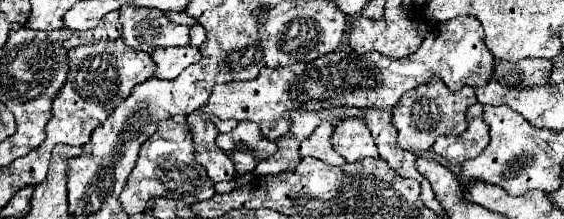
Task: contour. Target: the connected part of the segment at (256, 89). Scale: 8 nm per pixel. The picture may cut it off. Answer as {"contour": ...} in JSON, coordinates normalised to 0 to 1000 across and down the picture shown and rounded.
{"contour":[[[812,73],[798,100],[773,110],[741,237],[695,274],[670,237],[628,247],[621,237],[589,237],[557,283],[525,283],[507,311],[465,311],[457,356],[440,374],[408,374],[379,393],[372,457],[333,521],[333,603],[344,630],[348,731],[365,767],[376,831],[415,822],[418,776],[404,703],[383,667],[383,621],[390,612],[376,530],[390,548],[418,539],[422,557],[443,548],[454,557],[465,594],[465,621],[489,648],[514,594],[514,511],[518,502],[550,502],[564,511],[574,493],[596,484],[631,484],[631,493],[670,493],[695,511],[709,466],[713,429],[762,374],[762,356],[780,356],[794,411],[812,420],[819,393],[862,393],[876,320],[876,256],[858,201],[858,137],[840,73]]]}

